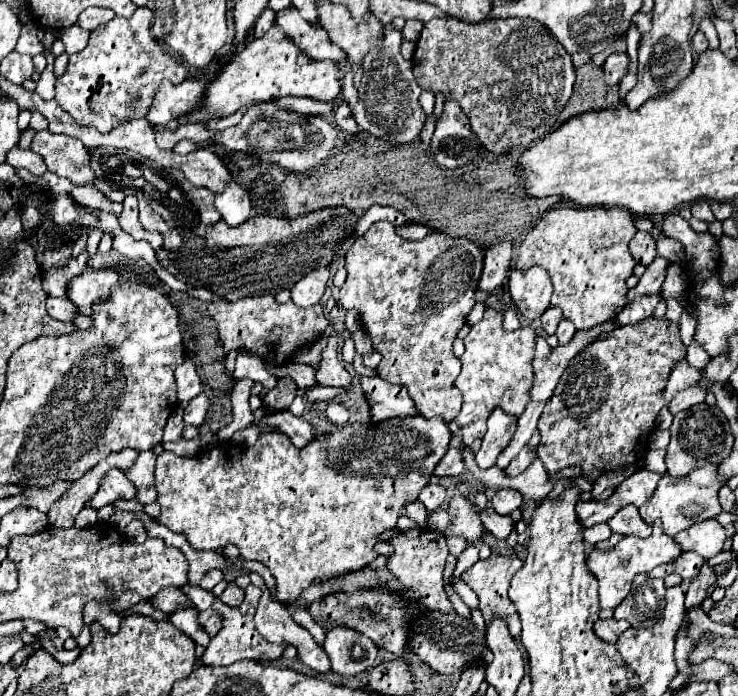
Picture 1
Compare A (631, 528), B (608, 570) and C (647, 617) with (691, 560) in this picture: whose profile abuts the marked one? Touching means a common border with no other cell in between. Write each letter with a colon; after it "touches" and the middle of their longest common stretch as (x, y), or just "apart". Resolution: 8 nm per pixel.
A: apart
B: touches (667, 563)
C: touches (655, 577)

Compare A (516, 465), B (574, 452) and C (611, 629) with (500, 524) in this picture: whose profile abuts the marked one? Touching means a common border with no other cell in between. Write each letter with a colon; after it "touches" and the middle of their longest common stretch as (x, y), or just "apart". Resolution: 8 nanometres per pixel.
A: apart
B: apart
C: apart

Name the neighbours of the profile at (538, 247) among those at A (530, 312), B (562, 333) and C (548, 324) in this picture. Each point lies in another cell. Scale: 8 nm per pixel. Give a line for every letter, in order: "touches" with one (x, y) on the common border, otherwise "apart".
A: touches (546, 272)
B: touches (570, 322)
C: touches (558, 308)

